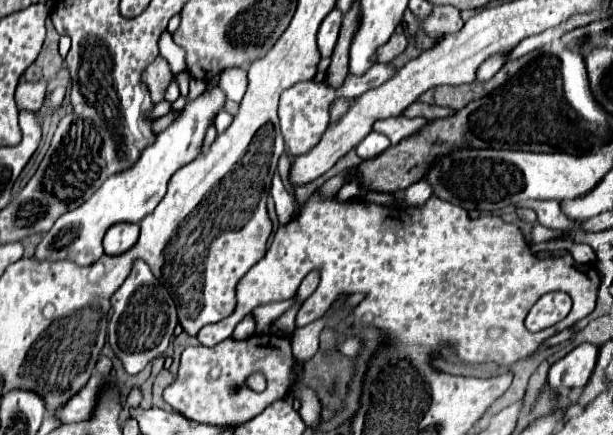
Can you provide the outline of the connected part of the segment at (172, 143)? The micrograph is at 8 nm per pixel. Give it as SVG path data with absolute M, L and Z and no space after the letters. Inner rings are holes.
M213 87L211 91L199 95L195 101L189 101L185 105L185 109L181 111L181 115L165 131L161 131L157 135L155 143L151 143L143 151L143 155L141 155L139 163L135 163L135 167L109 177L83 205L61 215L55 221L55 227L49 233L45 233L43 239L39 241L33 257L37 261L67 259L81 267L93 265L103 255L101 241L103 241L105 231L111 225L121 223L121 221L139 223L145 215L149 215L159 205L159 201L165 197L171 175L177 169L181 169L183 165L191 163L199 155L205 131L207 131L211 119L219 113L219 109L223 105L225 105L225 95L219 87Z

